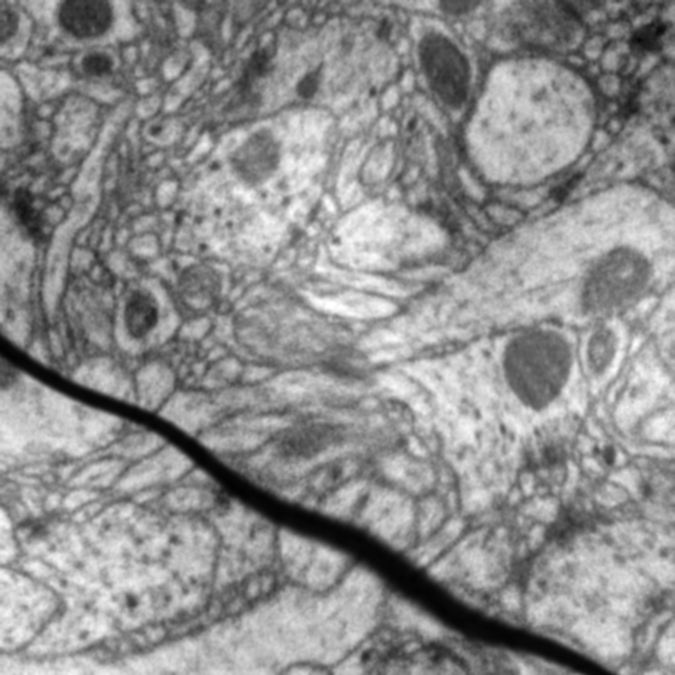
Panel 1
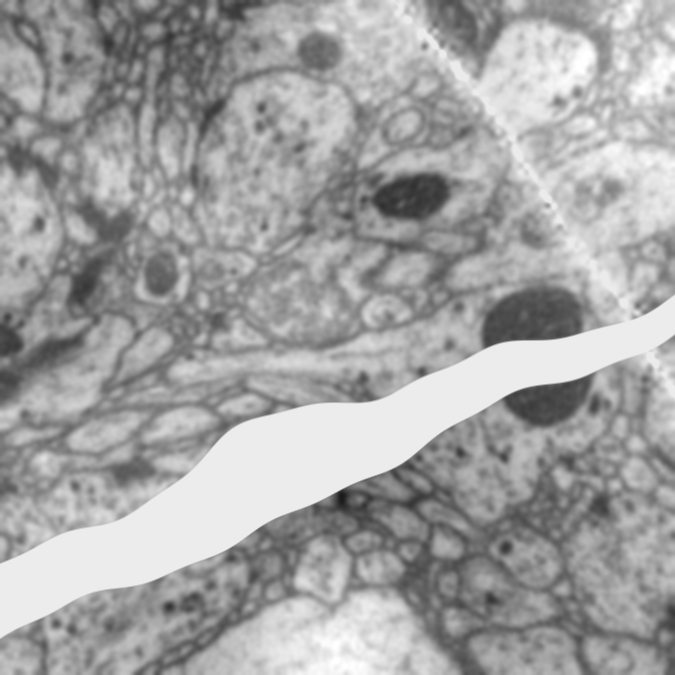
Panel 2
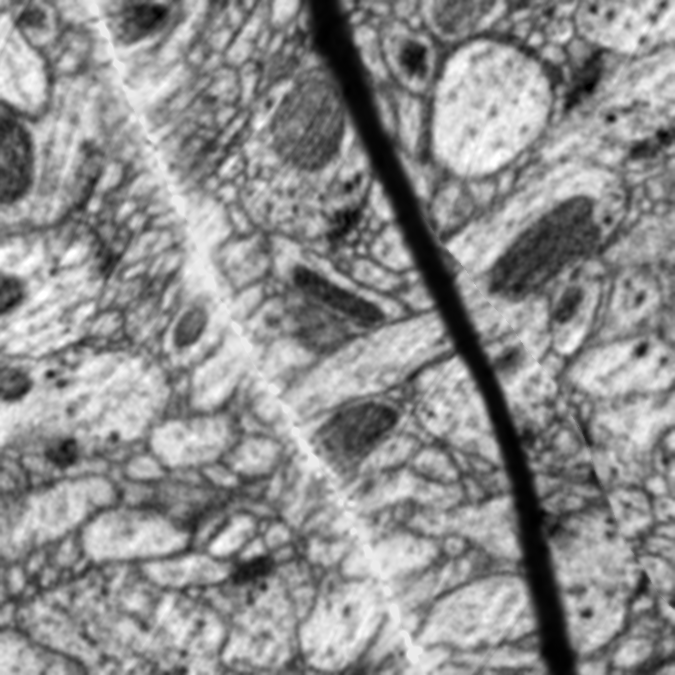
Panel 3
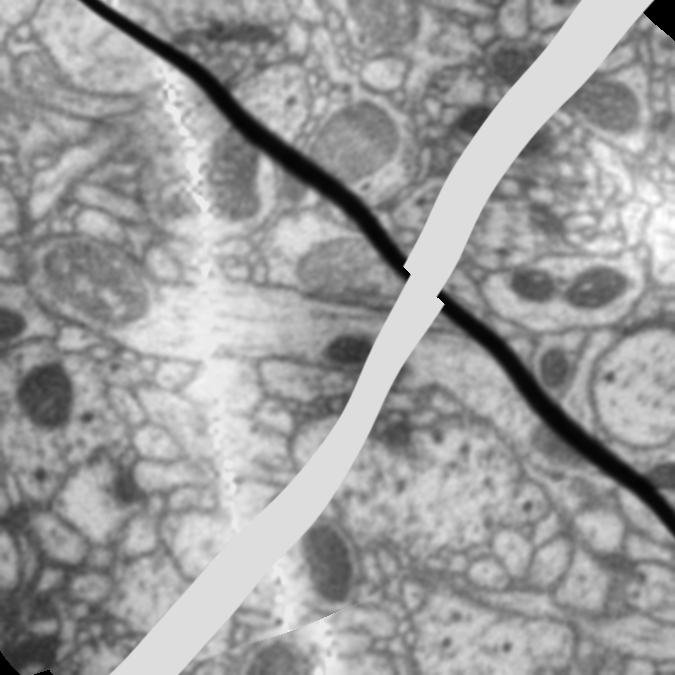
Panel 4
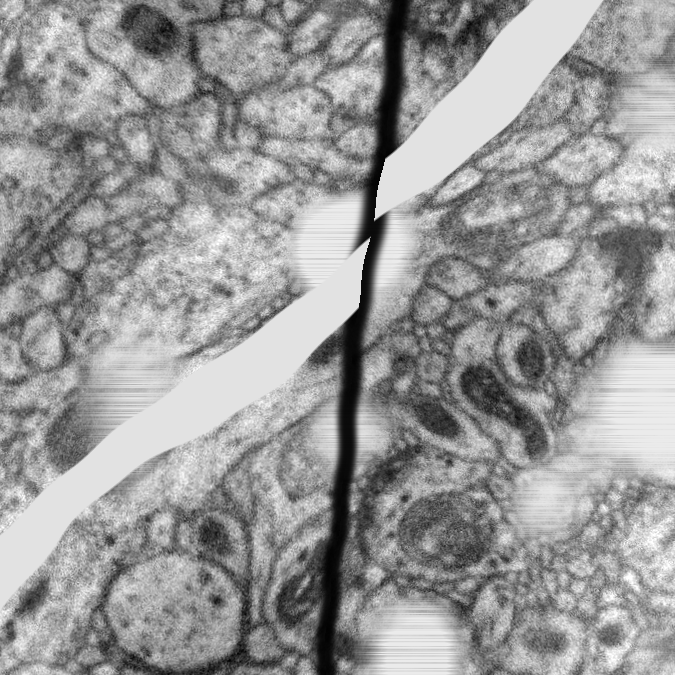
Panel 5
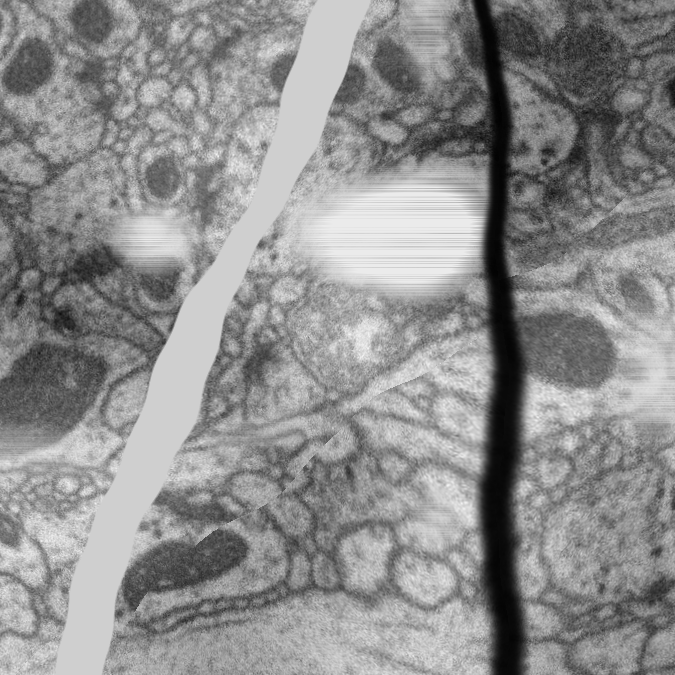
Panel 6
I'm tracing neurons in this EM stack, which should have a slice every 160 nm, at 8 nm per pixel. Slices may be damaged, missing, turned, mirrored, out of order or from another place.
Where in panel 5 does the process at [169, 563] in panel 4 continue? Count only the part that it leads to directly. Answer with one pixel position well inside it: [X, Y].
[238, 53]

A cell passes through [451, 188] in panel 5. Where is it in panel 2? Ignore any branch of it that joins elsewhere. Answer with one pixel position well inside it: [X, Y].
[251, 404]

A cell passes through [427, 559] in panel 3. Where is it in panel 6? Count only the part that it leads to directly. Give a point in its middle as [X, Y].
[422, 583]

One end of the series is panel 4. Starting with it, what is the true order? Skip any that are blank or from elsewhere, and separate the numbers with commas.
4, 5, 3, 1, 2, 6

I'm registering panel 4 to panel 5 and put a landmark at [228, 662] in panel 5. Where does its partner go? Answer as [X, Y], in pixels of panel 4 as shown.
[664, 308]

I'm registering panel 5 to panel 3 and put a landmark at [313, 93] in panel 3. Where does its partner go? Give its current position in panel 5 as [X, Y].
[443, 553]

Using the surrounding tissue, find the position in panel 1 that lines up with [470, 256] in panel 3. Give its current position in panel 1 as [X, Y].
[518, 257]

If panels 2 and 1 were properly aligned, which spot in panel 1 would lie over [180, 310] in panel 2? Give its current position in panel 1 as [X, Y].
[172, 342]

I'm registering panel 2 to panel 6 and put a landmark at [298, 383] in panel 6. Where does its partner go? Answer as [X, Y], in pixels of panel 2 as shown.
[259, 341]

